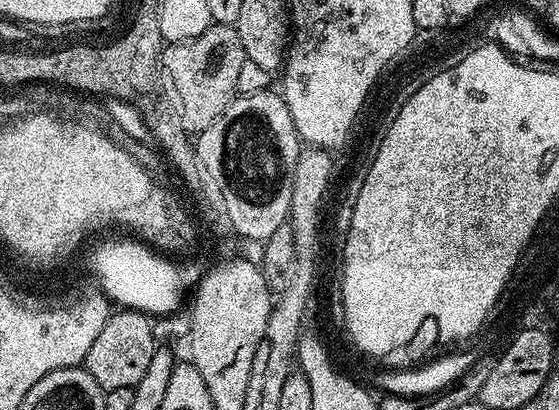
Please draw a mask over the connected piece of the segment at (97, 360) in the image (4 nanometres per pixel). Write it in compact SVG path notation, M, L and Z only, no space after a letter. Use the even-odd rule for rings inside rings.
M121 308L116 312L109 316L106 327L102 327L98 334L98 339L94 339L83 363L83 368L87 369L105 391L114 387L135 389L138 379L146 375L146 367L150 367L150 359L158 348L158 337L153 332L151 316L127 308Z

